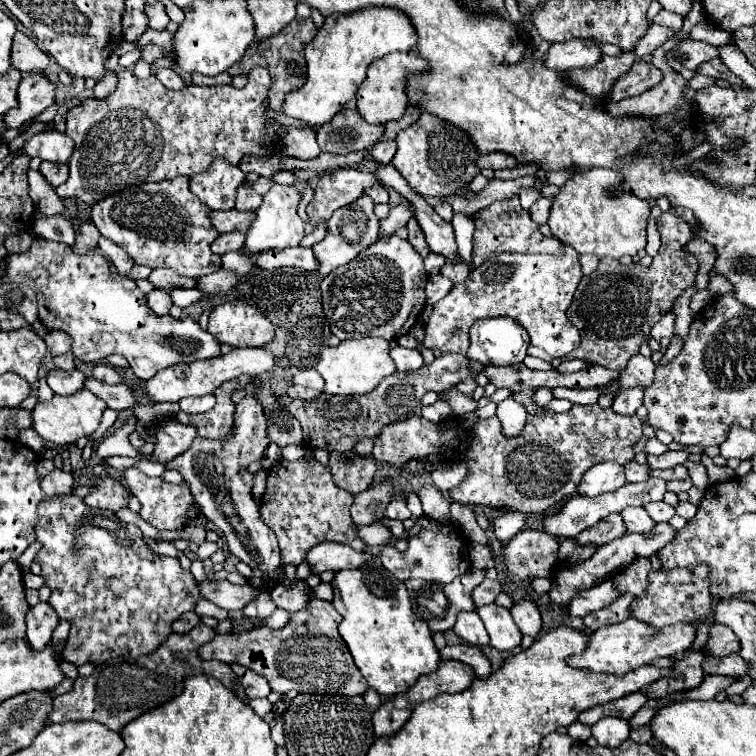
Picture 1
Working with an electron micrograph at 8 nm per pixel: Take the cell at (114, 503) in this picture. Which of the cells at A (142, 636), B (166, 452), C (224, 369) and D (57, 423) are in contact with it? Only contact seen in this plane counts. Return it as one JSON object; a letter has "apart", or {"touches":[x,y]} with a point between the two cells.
{"A":{"touches":[97,507]},"B":"apart","C":"apart","D":"apart"}

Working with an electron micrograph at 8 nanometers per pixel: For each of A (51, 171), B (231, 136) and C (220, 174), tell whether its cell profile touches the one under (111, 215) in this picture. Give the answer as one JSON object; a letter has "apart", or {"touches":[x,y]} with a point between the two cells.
{"A":"apart","B":{"touches":[137,185]},"C":{"touches":[197,195]}}

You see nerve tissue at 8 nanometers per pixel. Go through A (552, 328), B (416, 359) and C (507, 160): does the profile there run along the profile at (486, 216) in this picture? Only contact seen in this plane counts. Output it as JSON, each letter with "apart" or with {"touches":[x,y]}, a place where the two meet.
{"A":{"touches":[520,253]},"B":"apart","C":"apart"}

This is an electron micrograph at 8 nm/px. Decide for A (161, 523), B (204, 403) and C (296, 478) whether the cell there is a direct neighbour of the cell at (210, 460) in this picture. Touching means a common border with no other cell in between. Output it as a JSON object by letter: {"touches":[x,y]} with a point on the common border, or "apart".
{"A":{"touches":[191,492]},"B":"apart","C":{"touches":[273,532]}}

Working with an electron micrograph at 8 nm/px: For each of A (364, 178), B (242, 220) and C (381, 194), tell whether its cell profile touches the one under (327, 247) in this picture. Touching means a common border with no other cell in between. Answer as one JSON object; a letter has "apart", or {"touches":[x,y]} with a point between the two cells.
{"A":{"touches":[347,205]},"B":"apart","C":{"touches":[370,198]}}

